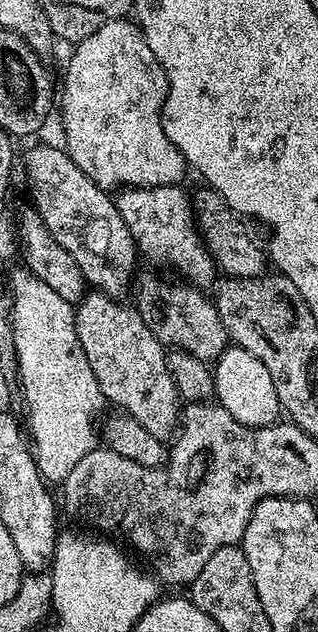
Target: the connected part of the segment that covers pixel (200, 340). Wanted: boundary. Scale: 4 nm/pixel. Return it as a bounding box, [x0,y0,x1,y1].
[135,273,231,363]

